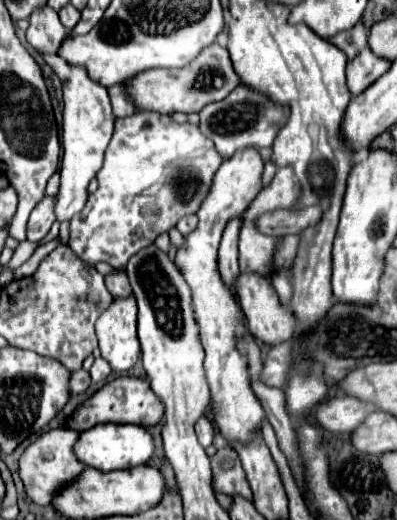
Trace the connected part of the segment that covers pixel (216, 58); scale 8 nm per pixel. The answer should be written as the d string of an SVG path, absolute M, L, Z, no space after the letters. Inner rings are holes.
M214 43L212 47L206 47L188 67L168 71L168 69L156 69L156 71L144 71L140 79L132 79L128 87L132 87L132 99L136 99L136 107L156 113L192 113L200 111L204 105L220 101L228 97L236 87L240 85L240 77L232 69L230 55L224 47ZM216 77L220 77L220 83L216 83Z

